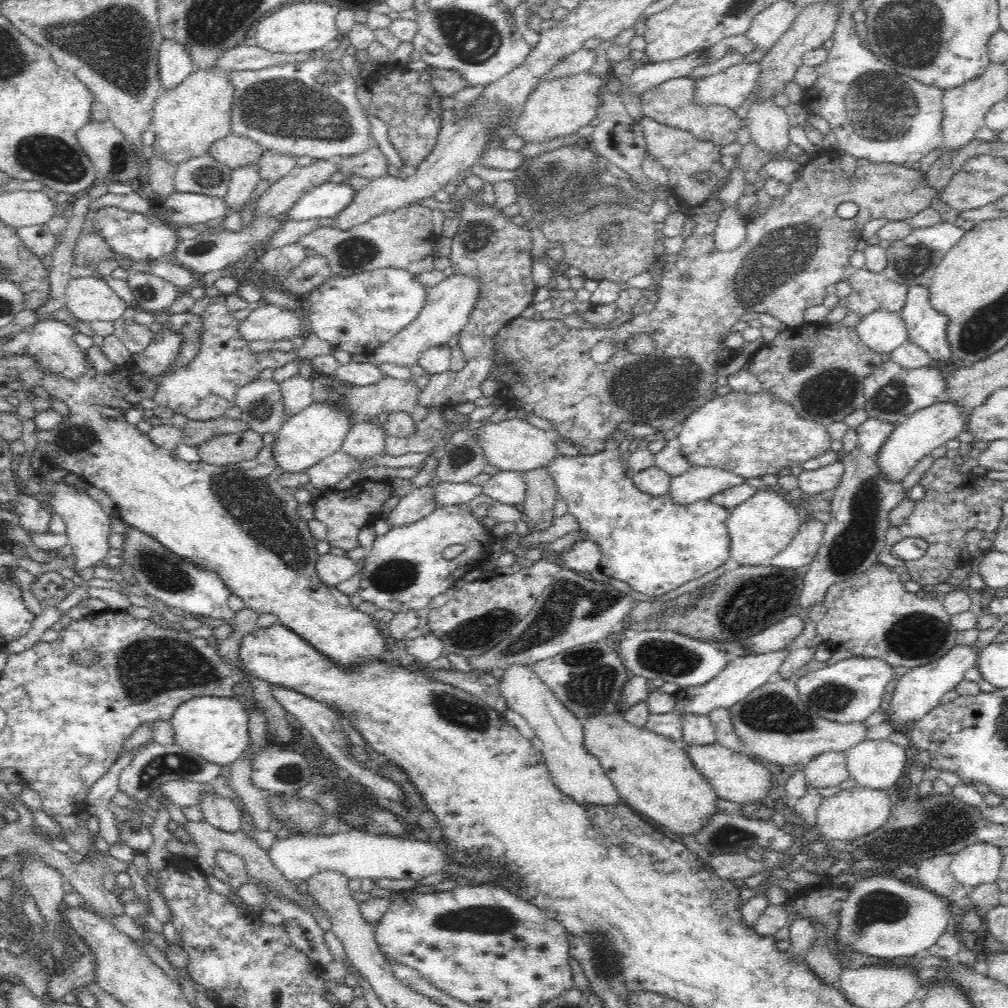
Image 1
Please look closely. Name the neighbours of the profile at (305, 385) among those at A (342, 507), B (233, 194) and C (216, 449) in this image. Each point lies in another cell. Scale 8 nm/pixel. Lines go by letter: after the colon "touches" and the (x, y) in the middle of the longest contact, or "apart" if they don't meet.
A: apart
B: apart
C: apart

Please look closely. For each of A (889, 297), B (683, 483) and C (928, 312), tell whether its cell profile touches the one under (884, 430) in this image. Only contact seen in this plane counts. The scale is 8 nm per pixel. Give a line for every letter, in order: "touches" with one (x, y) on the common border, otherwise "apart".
A: apart
B: apart
C: apart

